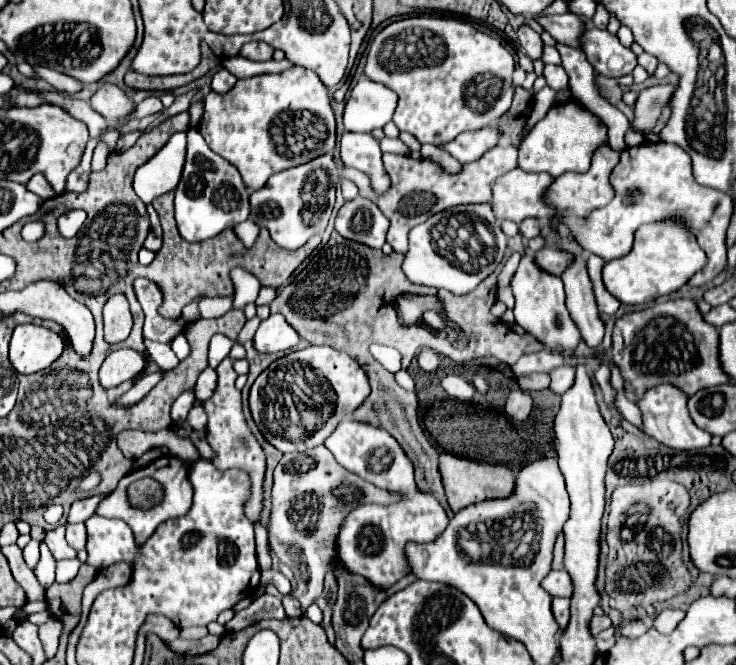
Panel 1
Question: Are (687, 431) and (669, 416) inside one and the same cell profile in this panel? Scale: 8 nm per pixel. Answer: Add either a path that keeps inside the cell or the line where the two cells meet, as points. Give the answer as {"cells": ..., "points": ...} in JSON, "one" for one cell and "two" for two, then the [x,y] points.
{"cells":"one","points":[[678,425]]}

